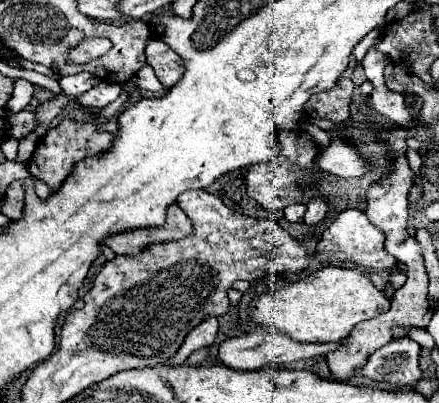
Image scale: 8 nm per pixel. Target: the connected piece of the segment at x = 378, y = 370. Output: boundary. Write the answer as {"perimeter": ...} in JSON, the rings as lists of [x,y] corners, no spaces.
{"perimeter":[[[408,336],[394,338],[368,358],[360,374],[370,380],[390,382],[394,386],[414,386],[422,378],[418,360],[418,342],[414,342]]]}

